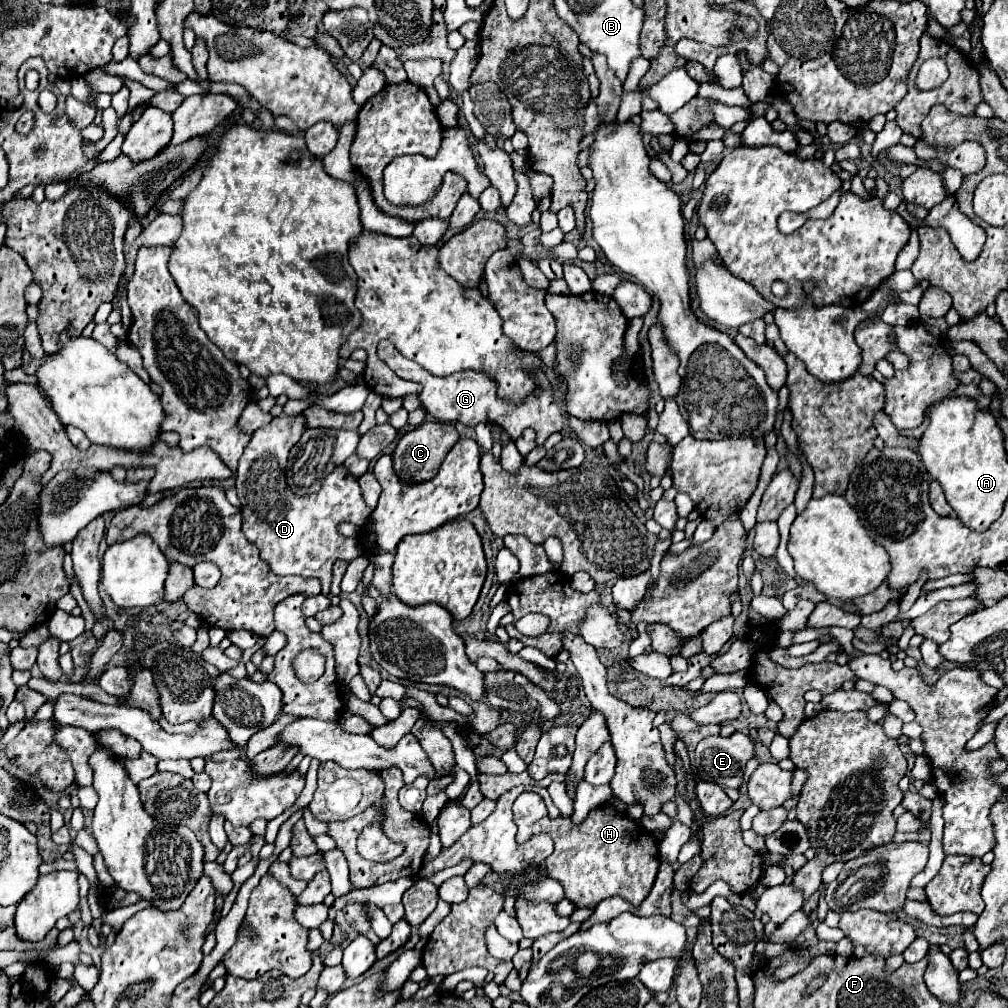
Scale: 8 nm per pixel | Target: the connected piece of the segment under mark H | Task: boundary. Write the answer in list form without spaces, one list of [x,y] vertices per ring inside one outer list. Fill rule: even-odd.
[[[523,792],[513,804],[513,816],[519,828],[519,842],[525,842],[539,832],[549,832],[553,836],[555,852],[545,860],[549,878],[561,882],[567,898],[579,908],[595,908],[603,898],[609,896],[623,896],[625,900],[637,904],[643,902],[649,894],[659,870],[659,842],[643,826],[627,818],[625,812],[603,804],[593,808],[581,824],[573,824],[571,818],[565,816],[549,820],[541,796]]]

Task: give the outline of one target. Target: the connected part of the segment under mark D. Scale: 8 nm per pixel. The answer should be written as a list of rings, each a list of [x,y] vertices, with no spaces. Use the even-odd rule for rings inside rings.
[[[281,414],[275,416],[267,426],[263,426],[261,430],[253,432],[253,438],[249,442],[249,446],[245,448],[241,460],[239,460],[239,468],[237,468],[237,476],[235,476],[235,488],[237,488],[237,496],[241,500],[241,516],[243,516],[243,534],[247,536],[249,542],[257,544],[257,548],[261,550],[261,558],[271,566],[271,570],[279,576],[289,576],[289,574],[297,574],[303,578],[319,578],[321,580],[321,594],[329,594],[331,588],[331,568],[337,560],[353,560],[361,556],[361,544],[355,538],[345,538],[339,534],[339,524],[341,522],[351,522],[355,526],[365,526],[367,518],[371,516],[371,508],[365,504],[361,488],[357,484],[357,478],[345,468],[345,466],[337,466],[337,470],[333,470],[319,492],[309,494],[305,498],[297,496],[285,480],[285,464],[287,464],[287,456],[291,446],[295,446],[301,438],[301,434],[307,430],[307,420],[303,414]]]

